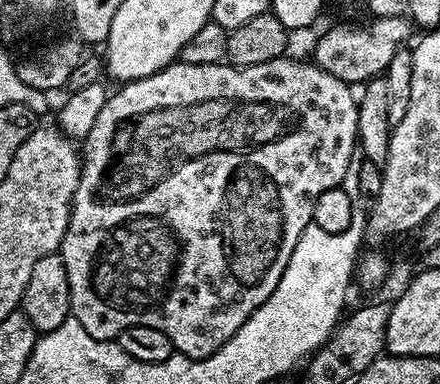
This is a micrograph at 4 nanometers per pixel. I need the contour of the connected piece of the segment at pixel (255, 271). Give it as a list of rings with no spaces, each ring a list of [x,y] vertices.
[[[283,57],[276,61],[268,61],[264,65],[248,65],[247,67],[236,67],[225,61],[213,63],[212,65],[192,65],[191,63],[183,63],[175,61],[170,66],[165,67],[162,71],[152,73],[143,79],[131,79],[123,82],[118,92],[111,94],[107,98],[104,109],[100,109],[100,117],[96,117],[96,125],[92,125],[92,129],[86,135],[84,140],[84,150],[81,152],[82,172],[80,173],[80,181],[76,185],[76,193],[74,200],[70,203],[70,220],[68,221],[68,229],[62,238],[60,254],[64,261],[64,269],[68,269],[68,289],[70,290],[70,314],[73,319],[80,321],[80,325],[84,325],[84,329],[88,329],[88,333],[97,339],[117,340],[120,332],[128,329],[132,325],[152,325],[152,329],[160,329],[160,333],[168,336],[168,341],[172,341],[175,352],[179,355],[187,355],[189,359],[206,359],[212,353],[216,353],[222,346],[244,325],[244,321],[253,311],[260,305],[264,305],[264,301],[268,301],[268,297],[272,297],[272,293],[276,289],[276,285],[280,285],[280,277],[284,277],[284,269],[288,265],[288,261],[292,257],[292,249],[296,249],[296,241],[300,241],[300,233],[304,233],[304,229],[310,224],[314,217],[314,206],[320,197],[320,193],[324,193],[328,189],[339,186],[342,182],[347,169],[351,167],[351,159],[356,152],[356,144],[358,141],[358,101],[351,84],[340,81],[336,77],[332,77],[332,73],[328,73],[323,67],[318,67],[313,61],[306,63],[297,63],[291,57]]]

